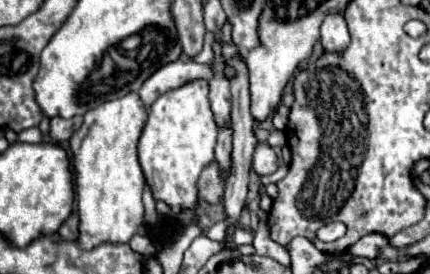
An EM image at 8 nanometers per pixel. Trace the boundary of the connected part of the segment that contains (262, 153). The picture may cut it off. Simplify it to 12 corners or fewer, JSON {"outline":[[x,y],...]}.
{"outline":[[260,143],[252,169],[270,175],[278,169],[276,151]]}

